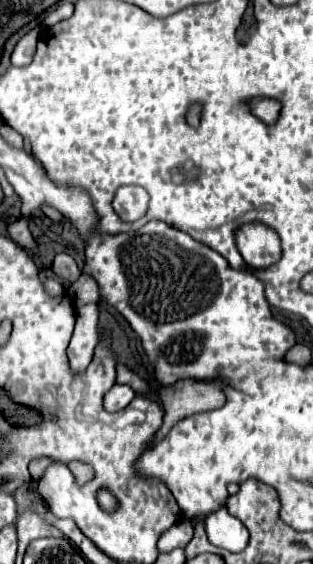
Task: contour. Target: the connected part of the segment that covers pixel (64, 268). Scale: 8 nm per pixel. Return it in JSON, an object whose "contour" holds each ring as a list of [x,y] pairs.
{"contour":[[[66,253],[56,255],[51,269],[58,276],[68,280],[71,284],[81,275],[81,270],[76,261]]]}

